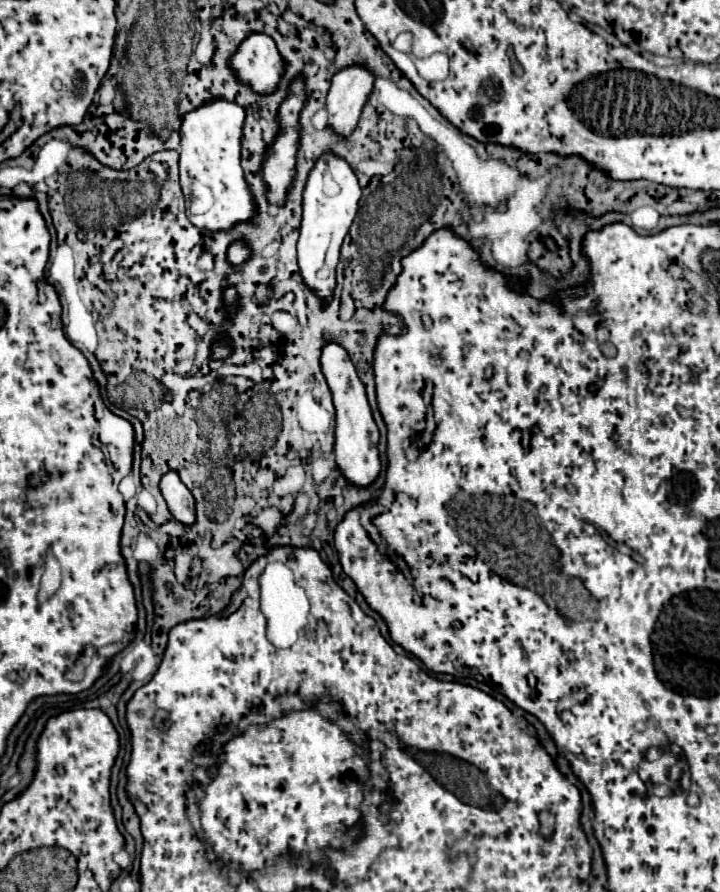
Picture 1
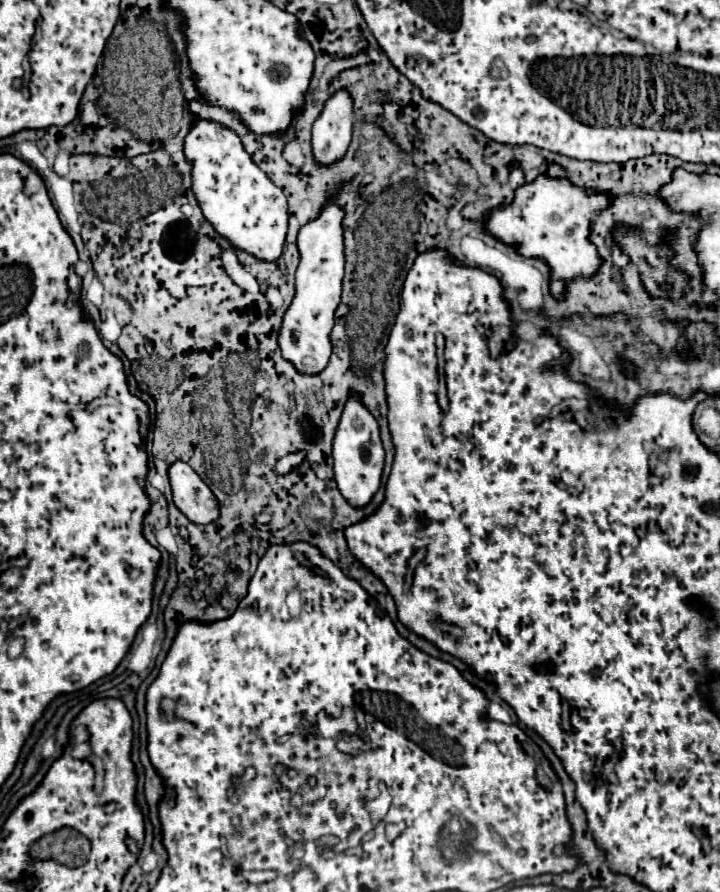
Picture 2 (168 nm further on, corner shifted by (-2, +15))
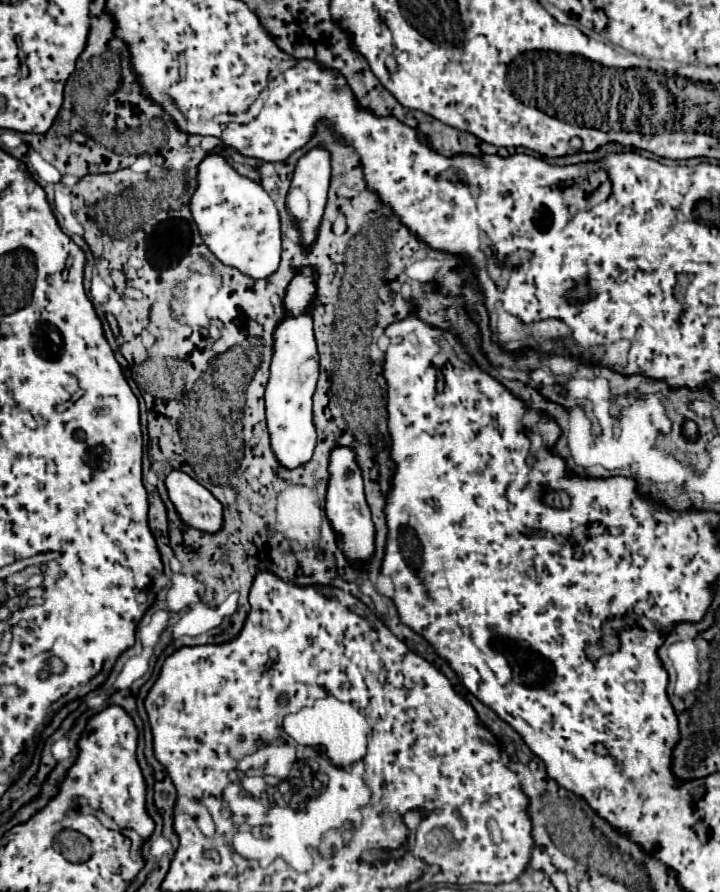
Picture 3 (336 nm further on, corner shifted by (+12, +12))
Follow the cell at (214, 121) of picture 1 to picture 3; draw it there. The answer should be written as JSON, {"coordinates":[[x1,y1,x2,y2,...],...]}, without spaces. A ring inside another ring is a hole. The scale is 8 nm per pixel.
{"coordinates":[[209,153,197,165,197,189,189,207,203,243,221,263,253,279,265,279,279,267,281,229,277,207,259,183,239,175,223,155]]}

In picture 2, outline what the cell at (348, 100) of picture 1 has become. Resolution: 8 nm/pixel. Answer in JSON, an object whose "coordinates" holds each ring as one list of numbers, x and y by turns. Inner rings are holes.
{"coordinates":[[345,90,335,92,313,124,313,156,315,162,331,166,339,162,351,142,353,100]]}

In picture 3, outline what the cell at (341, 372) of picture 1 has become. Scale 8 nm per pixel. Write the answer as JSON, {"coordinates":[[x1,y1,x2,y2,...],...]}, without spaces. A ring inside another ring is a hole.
{"coordinates":[[343,445,333,447,327,471,329,471,329,485,327,485,325,511,327,511,327,517,333,525,333,529,339,533,341,549,349,561,355,561,355,559,367,561,375,549,375,545,373,545,375,527,371,521,369,505,365,501,363,477,361,477,361,467,355,461,355,451,351,447,343,447]]}

